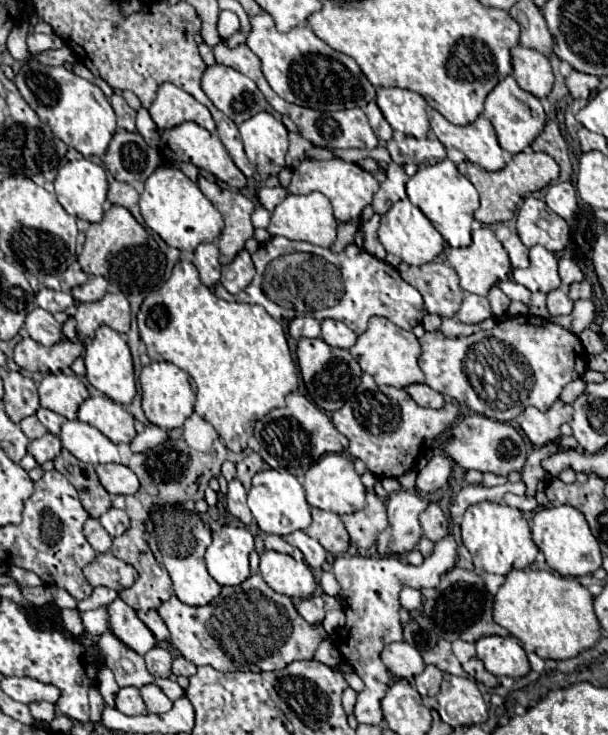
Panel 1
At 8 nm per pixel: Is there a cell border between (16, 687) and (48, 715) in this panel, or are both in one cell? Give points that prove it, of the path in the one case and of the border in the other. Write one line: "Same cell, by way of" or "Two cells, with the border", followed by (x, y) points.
Two cells, with the border (29, 705), (33, 702), (40, 701), (50, 702), (56, 705)

